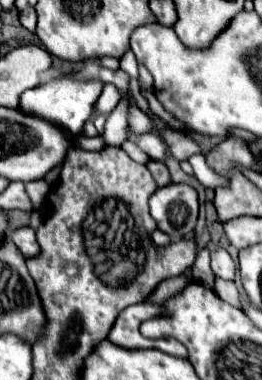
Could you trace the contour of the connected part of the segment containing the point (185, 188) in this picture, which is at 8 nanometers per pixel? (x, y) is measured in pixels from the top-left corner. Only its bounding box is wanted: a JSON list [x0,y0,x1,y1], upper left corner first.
[150,183,198,239]

